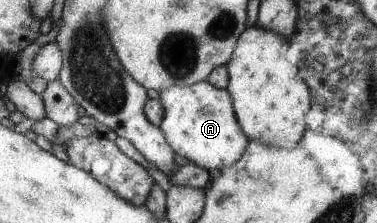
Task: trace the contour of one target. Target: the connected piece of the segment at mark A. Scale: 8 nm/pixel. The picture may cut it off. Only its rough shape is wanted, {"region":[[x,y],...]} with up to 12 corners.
{"region":[[228,89],[163,90],[160,126],[177,155],[229,167],[251,139]]}

